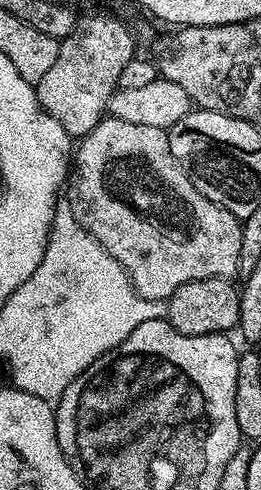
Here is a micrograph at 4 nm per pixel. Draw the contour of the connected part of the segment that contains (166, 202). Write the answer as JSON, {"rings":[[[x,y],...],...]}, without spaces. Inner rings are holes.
{"rings":[[[105,118],[79,144],[66,181],[68,205],[76,221],[124,267],[139,296],[164,302],[186,282],[237,275],[241,217],[210,202],[190,182],[170,150],[167,131]]]}

